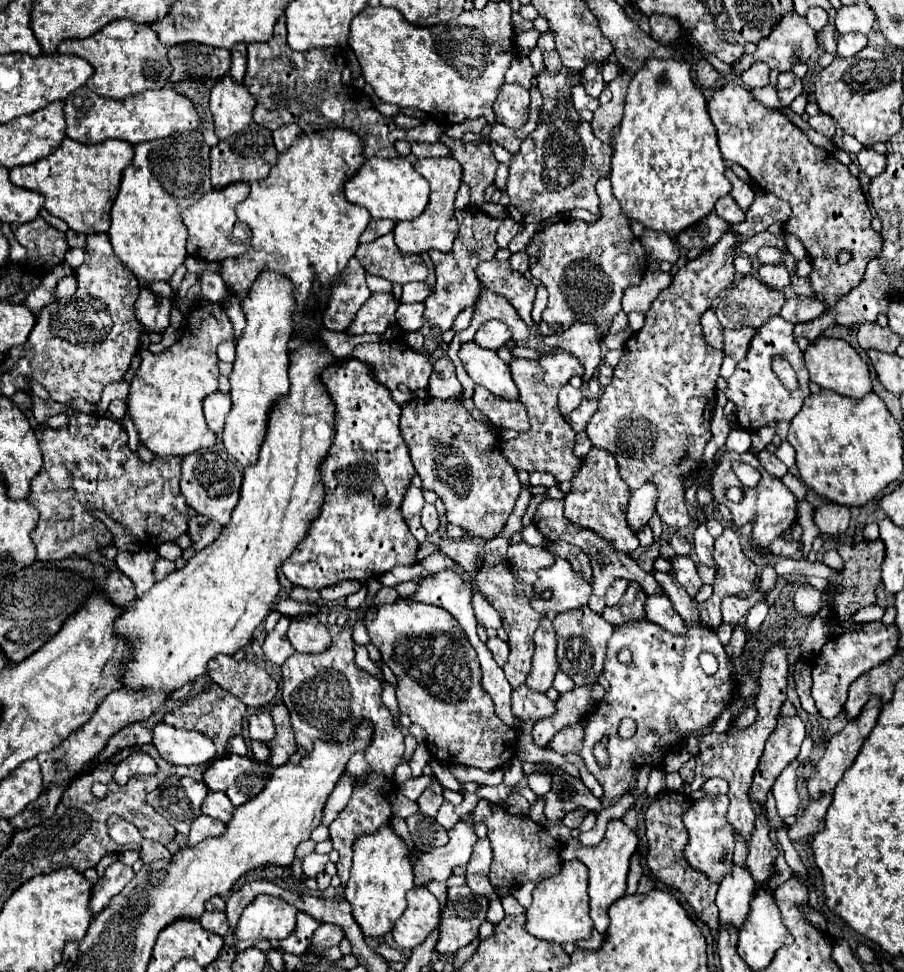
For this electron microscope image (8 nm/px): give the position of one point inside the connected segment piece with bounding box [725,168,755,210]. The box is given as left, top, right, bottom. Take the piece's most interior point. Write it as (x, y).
(742, 192)

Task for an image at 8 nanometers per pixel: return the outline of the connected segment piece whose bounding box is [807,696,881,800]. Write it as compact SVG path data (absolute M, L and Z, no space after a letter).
M871 696L869 702L863 706L861 714L859 714L853 722L847 722L847 726L845 726L841 732L837 732L835 736L831 736L831 740L829 740L829 744L827 744L827 750L825 750L823 758L819 760L819 764L815 766L813 774L811 774L809 780L807 780L809 798L817 800L817 798L821 798L823 792L833 792L833 790L835 790L837 782L843 778L843 772L855 762L861 744L865 742L865 738L869 736L869 732L875 728L875 722L877 722L879 710L881 710L881 698L879 698L879 696Z

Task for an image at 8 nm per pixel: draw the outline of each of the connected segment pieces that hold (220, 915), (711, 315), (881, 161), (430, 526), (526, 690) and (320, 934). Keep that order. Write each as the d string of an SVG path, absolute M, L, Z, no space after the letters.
M203 912L203 916L199 918L201 926L207 930L213 930L219 936L225 936L229 932L229 922L225 918L225 912Z
M707 310L703 316L701 316L701 326L703 326L703 334L705 334L705 340L709 346L721 350L723 348L723 326L721 322L717 320L715 316L715 310Z
M863 148L857 154L857 164L869 178L875 178L877 174L881 174L885 170L885 156L871 148Z
M425 504L425 508L421 510L421 524L429 534L433 534L439 528L439 516L433 504Z
M521 684L519 688L513 690L511 708L513 708L513 714L519 720L527 720L529 718L533 722L541 720L545 716L551 716L555 712L553 702L543 692L531 690L527 684Z
M321 924L313 936L313 946L315 948L329 948L329 946L337 946L341 940L345 938L343 930L335 924Z

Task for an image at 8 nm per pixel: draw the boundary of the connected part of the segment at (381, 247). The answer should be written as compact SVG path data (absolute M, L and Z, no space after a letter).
M385 234L369 244L359 244L355 258L367 274L389 280L391 284L407 284L427 278L427 266L421 256L405 256L395 248L393 236Z

